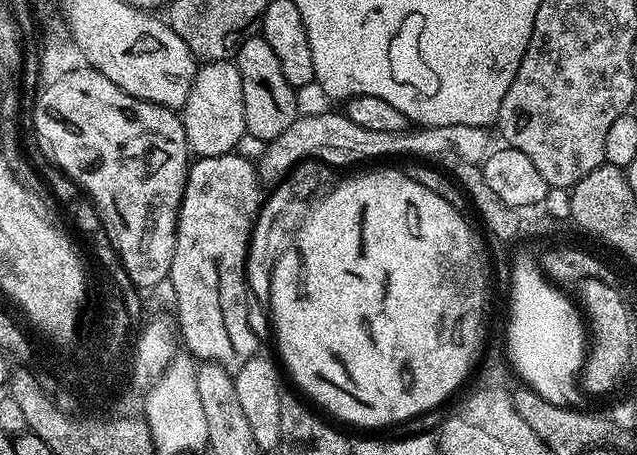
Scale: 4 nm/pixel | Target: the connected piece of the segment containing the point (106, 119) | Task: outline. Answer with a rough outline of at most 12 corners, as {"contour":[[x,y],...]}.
{"contour":[[87,66],[33,131],[130,280],[168,279],[183,119]]}

